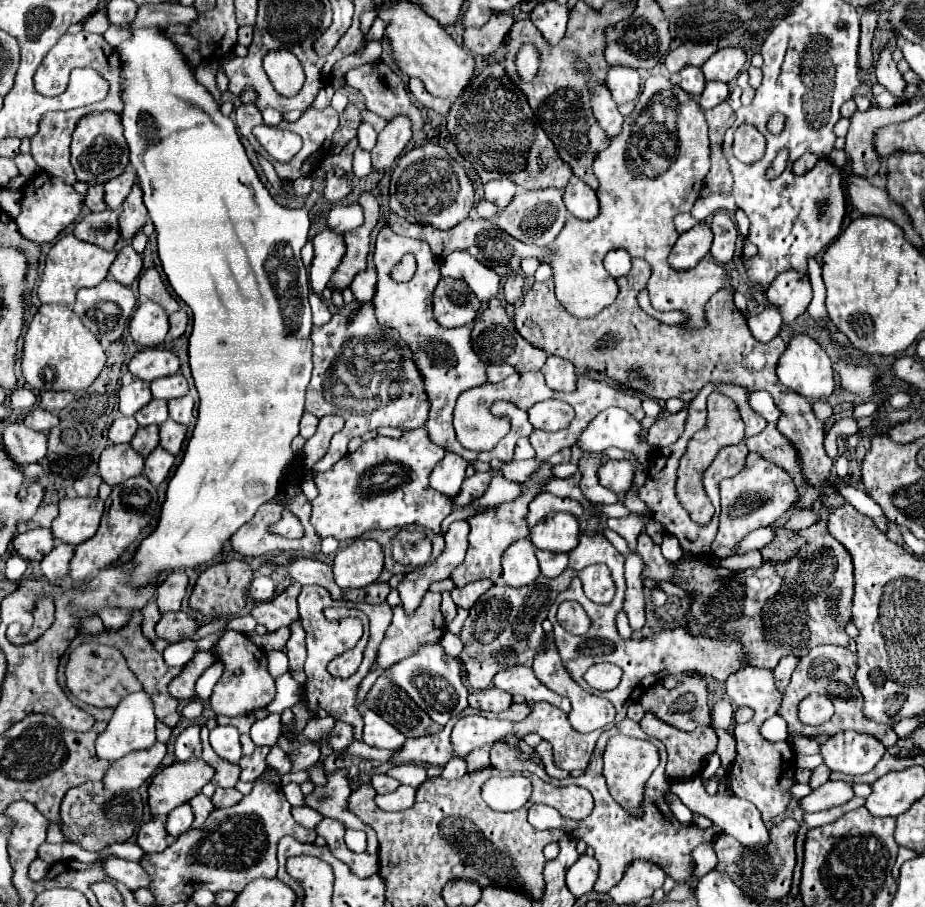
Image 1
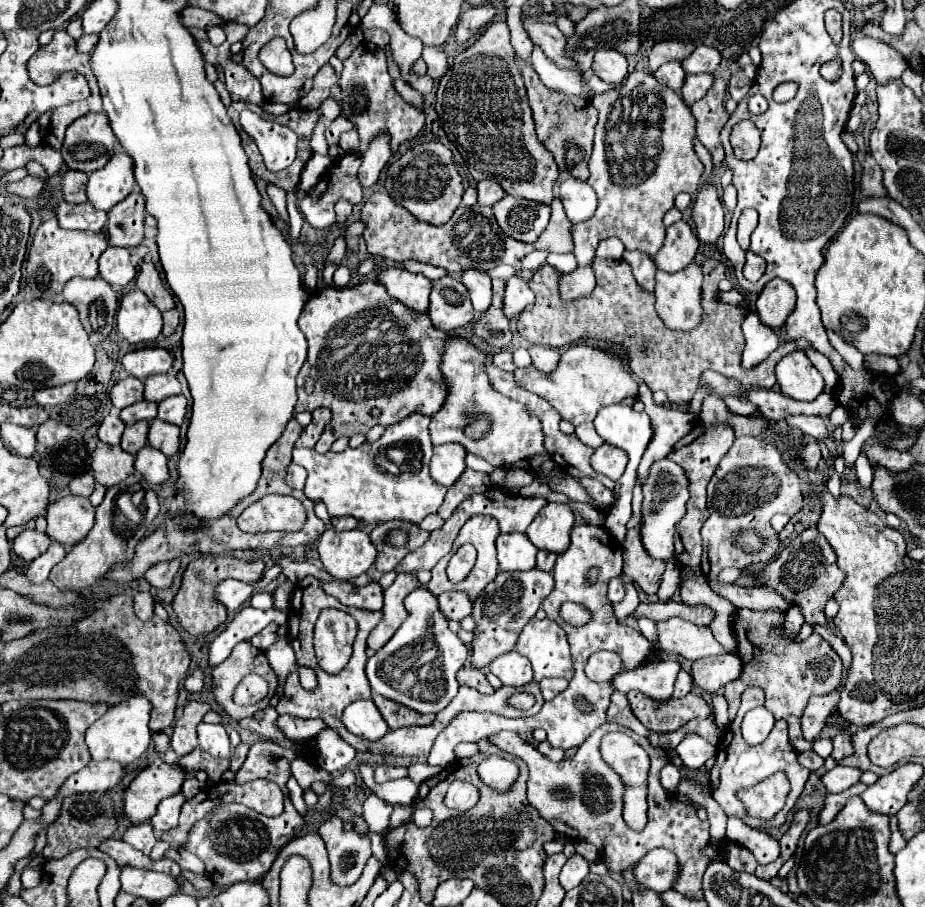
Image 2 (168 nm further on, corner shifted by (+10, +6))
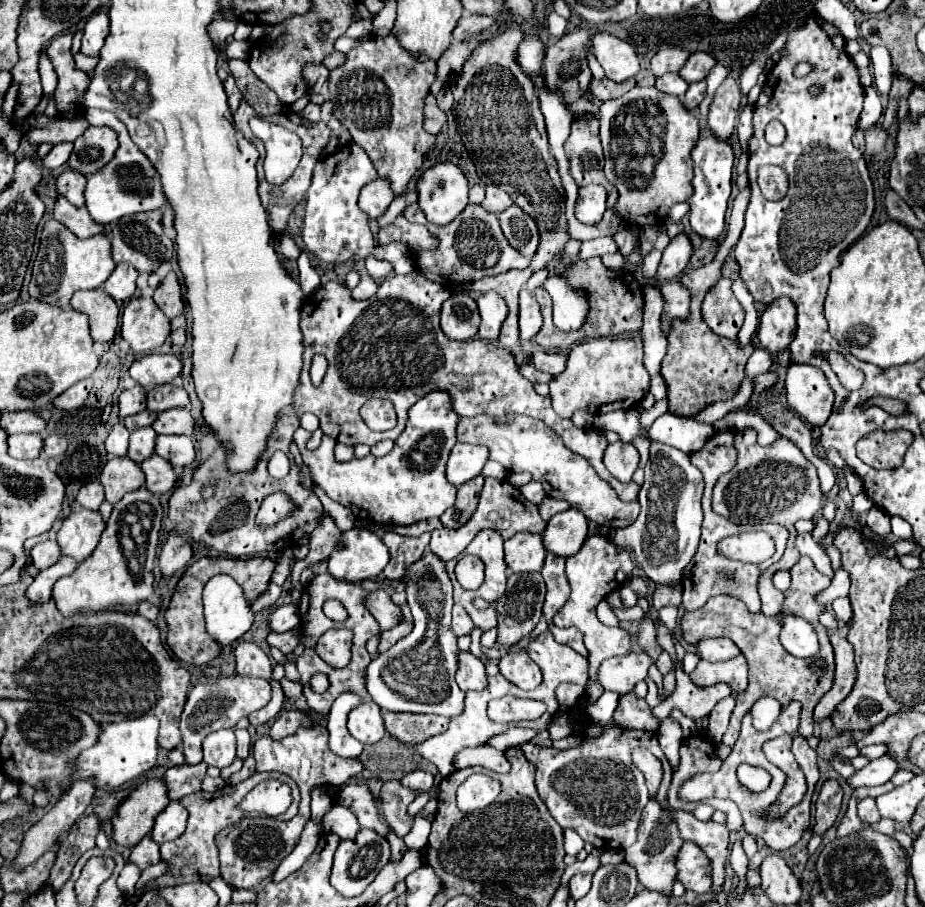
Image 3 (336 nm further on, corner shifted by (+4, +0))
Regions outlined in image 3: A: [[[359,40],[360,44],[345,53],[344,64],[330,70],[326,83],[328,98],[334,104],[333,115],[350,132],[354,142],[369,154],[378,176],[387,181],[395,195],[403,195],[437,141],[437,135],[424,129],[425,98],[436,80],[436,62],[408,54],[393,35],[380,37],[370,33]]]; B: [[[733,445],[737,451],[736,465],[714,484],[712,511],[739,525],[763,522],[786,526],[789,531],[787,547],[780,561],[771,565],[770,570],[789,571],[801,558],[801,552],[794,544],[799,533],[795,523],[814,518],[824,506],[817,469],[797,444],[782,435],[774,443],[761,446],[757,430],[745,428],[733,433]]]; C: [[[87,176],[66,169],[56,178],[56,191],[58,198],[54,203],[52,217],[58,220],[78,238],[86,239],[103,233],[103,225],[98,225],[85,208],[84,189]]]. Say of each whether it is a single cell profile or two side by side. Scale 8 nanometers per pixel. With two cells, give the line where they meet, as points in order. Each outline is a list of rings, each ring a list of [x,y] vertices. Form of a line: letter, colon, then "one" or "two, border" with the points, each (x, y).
A: one
B: one
C: two, border (59, 195), (65, 196), (74, 205), (84, 207)

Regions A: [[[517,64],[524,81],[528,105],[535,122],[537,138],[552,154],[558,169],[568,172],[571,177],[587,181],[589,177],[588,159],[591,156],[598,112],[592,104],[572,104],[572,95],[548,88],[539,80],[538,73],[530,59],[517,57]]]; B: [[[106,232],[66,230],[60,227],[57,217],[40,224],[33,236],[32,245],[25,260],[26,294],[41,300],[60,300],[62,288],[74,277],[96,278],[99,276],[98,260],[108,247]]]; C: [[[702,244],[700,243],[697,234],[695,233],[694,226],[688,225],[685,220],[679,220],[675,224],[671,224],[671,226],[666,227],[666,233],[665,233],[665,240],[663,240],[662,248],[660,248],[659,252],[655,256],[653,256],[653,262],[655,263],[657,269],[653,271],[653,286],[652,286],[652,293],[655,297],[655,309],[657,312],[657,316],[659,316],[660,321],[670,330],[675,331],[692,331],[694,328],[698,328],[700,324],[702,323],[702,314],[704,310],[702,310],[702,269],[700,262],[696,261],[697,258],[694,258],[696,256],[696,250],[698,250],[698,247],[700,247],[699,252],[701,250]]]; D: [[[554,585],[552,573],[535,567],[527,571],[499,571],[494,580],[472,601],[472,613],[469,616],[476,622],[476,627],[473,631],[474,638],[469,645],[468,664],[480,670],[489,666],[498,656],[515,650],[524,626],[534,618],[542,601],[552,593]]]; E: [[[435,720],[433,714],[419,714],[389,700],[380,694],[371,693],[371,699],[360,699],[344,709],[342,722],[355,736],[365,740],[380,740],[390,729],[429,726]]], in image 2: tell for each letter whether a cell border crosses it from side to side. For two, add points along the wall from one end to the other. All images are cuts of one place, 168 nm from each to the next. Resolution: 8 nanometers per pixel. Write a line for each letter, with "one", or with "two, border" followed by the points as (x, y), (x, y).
A: one
B: one
C: two, border (696, 261), (692, 261), (673, 272), (657, 269)
D: one
E: two, border (370, 699), (379, 713), (390, 728)

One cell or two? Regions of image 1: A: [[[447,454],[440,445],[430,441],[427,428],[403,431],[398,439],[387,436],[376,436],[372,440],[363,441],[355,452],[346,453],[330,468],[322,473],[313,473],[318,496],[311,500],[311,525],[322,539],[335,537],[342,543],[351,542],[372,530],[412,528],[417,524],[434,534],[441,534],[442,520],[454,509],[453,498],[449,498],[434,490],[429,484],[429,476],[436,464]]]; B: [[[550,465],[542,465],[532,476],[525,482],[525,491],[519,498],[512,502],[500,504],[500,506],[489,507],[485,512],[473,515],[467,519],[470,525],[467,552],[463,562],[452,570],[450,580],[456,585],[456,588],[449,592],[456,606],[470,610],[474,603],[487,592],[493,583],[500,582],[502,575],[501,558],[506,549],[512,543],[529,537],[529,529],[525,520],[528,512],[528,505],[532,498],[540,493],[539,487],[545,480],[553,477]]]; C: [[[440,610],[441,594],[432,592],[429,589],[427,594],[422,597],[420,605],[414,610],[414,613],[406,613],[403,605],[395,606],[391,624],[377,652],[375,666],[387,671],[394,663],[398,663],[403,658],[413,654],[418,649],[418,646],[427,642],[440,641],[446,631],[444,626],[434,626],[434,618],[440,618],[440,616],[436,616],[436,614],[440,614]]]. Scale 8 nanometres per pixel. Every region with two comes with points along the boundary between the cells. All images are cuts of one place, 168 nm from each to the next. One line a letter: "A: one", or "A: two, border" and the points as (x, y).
A: one
B: two, border (493, 582), (489, 578), (478, 579), (456, 588)
C: one

